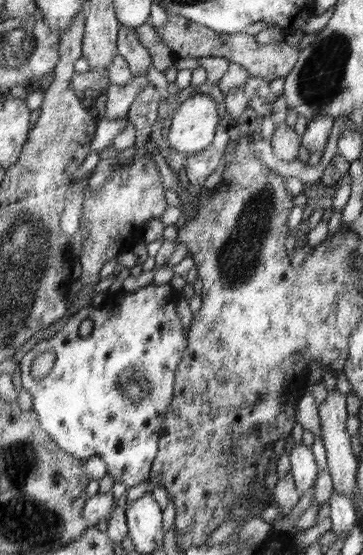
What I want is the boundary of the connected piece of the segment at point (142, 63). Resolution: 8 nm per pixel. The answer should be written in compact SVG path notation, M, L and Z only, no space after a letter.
M122 26L117 36L118 53L128 62L129 69L134 76L146 75L150 67L151 56L138 40L135 29L130 26Z

